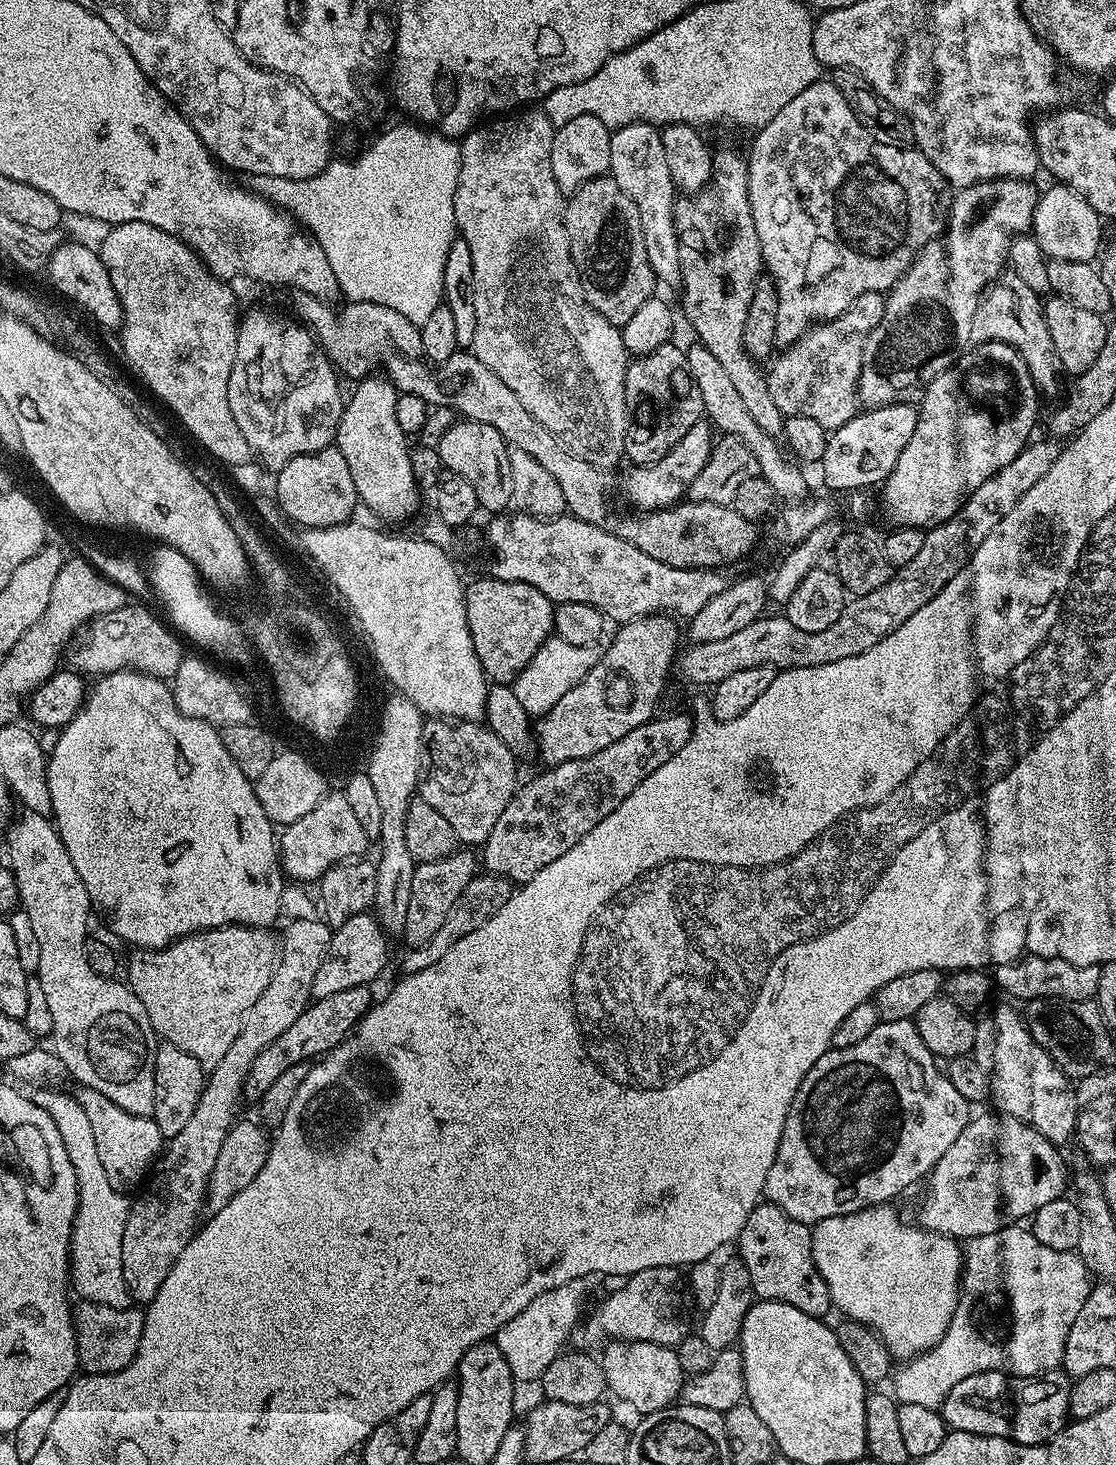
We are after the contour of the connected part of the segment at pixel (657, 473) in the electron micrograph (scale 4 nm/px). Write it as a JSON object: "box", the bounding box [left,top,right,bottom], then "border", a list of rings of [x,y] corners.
{"box":[624,422,714,512],"border":[[[704,422],[690,426],[687,434],[673,446],[666,458],[653,464],[633,467],[633,472],[624,480],[624,496],[636,507],[633,509],[650,512],[683,501],[688,487],[694,482],[694,478],[698,478],[698,470],[706,466],[708,455],[712,453],[714,435],[711,431],[713,429]]]}

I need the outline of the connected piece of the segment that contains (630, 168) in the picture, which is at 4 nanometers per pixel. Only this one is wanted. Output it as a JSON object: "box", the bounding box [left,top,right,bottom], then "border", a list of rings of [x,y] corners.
{"box":[610,122,680,290],"border":[[[637,122],[613,131],[610,138],[610,175],[638,206],[642,218],[642,242],[646,242],[646,258],[657,285],[674,290],[680,288],[680,239],[676,233],[676,201],[678,189],[666,166],[666,150],[662,146],[660,128]]]}

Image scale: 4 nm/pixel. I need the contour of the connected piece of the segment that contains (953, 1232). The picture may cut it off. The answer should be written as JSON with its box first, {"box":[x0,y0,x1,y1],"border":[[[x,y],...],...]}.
{"box":[919,1114,1065,1242],"border":[[[991,1114],[992,1116],[976,1116],[973,1115],[969,1119],[966,1130],[962,1130],[962,1134],[958,1134],[954,1146],[950,1146],[950,1150],[946,1150],[946,1154],[942,1154],[942,1158],[938,1158],[938,1162],[932,1167],[932,1171],[926,1177],[926,1185],[928,1189],[924,1192],[924,1201],[920,1204],[920,1220],[919,1227],[941,1236],[950,1236],[960,1242],[967,1242],[982,1234],[994,1234],[1003,1228],[1011,1228],[1017,1222],[1027,1221],[1042,1206],[1046,1206],[1046,1202],[1054,1202],[1061,1199],[1065,1195],[1064,1192],[1064,1160],[1060,1157],[1061,1149],[1053,1144],[1051,1140],[1047,1140],[1037,1128],[1031,1128],[1025,1120],[1016,1120],[1012,1116],[1003,1114]]]}

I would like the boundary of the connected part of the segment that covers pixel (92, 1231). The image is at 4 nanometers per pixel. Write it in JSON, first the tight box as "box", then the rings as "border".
{"box":[30,1086,130,1309],"border":[[[36,1086],[30,1092],[30,1099],[34,1106],[46,1110],[58,1126],[58,1134],[62,1134],[62,1146],[66,1148],[66,1154],[70,1160],[70,1166],[74,1168],[76,1175],[76,1217],[72,1223],[72,1242],[70,1245],[70,1284],[81,1301],[92,1304],[107,1304],[112,1308],[127,1309],[130,1304],[126,1278],[122,1274],[122,1230],[126,1230],[126,1218],[130,1200],[127,1195],[114,1186],[110,1186],[110,1178],[106,1178],[106,1170],[102,1170],[102,1161],[98,1159],[98,1145],[95,1144],[94,1130],[90,1126],[90,1118],[86,1118],[86,1110],[80,1105],[75,1095],[66,1096],[62,1092],[50,1092],[46,1086]]]}

